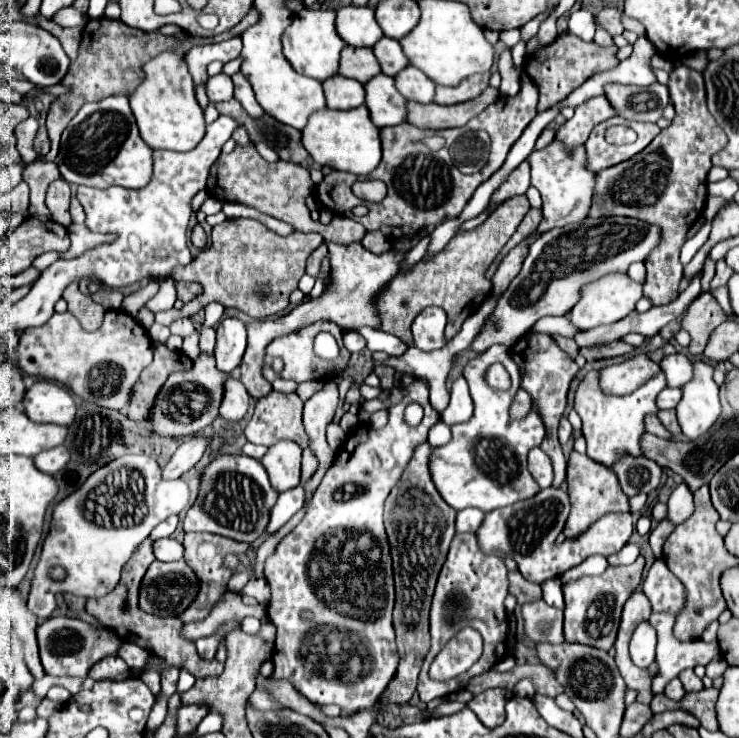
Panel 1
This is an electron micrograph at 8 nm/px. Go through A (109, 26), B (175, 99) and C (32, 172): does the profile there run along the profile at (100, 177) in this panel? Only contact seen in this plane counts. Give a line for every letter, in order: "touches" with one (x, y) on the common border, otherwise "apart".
A: touches (76, 114)
B: touches (136, 125)
C: touches (58, 168)

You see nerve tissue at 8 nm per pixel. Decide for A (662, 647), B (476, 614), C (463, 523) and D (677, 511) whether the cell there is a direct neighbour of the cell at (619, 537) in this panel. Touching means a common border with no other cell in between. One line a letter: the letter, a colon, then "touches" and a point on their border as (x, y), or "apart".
A: apart
B: touches (485, 552)
C: touches (480, 523)
D: apart

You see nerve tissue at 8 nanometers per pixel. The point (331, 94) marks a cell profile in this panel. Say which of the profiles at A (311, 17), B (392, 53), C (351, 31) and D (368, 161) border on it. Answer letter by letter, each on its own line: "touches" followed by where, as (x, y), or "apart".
A: touches (329, 76)
B: apart
C: apart
D: touches (343, 109)

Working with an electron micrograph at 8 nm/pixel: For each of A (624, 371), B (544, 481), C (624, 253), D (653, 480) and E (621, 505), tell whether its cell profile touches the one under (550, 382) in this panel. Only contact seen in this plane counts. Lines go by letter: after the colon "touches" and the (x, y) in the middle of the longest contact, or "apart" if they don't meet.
A: apart
B: touches (550, 462)
C: touches (522, 335)
D: apart
E: touches (565, 470)

